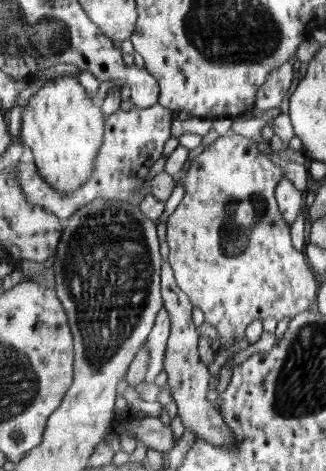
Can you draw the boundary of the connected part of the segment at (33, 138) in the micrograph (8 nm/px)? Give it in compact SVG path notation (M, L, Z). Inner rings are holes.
M60 76L46 82L23 110L20 142L34 153L42 178L57 191L79 189L93 174L94 161L102 148L104 116L94 106L88 92L72 76Z

